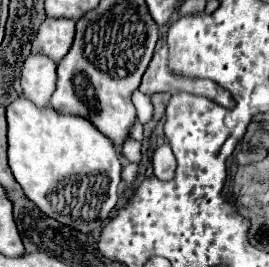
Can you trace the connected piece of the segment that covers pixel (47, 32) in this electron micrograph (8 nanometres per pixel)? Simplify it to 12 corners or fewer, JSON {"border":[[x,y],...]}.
{"border":[[46,18],[32,54],[60,62],[74,42],[74,20]]}

